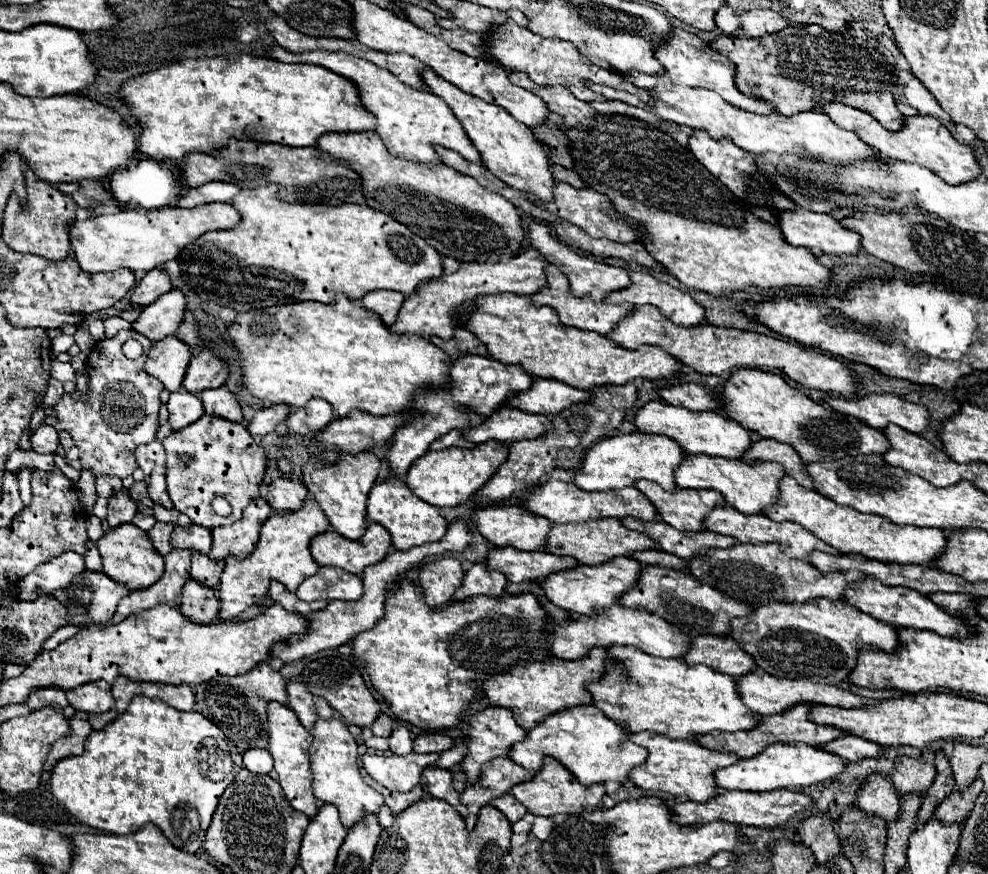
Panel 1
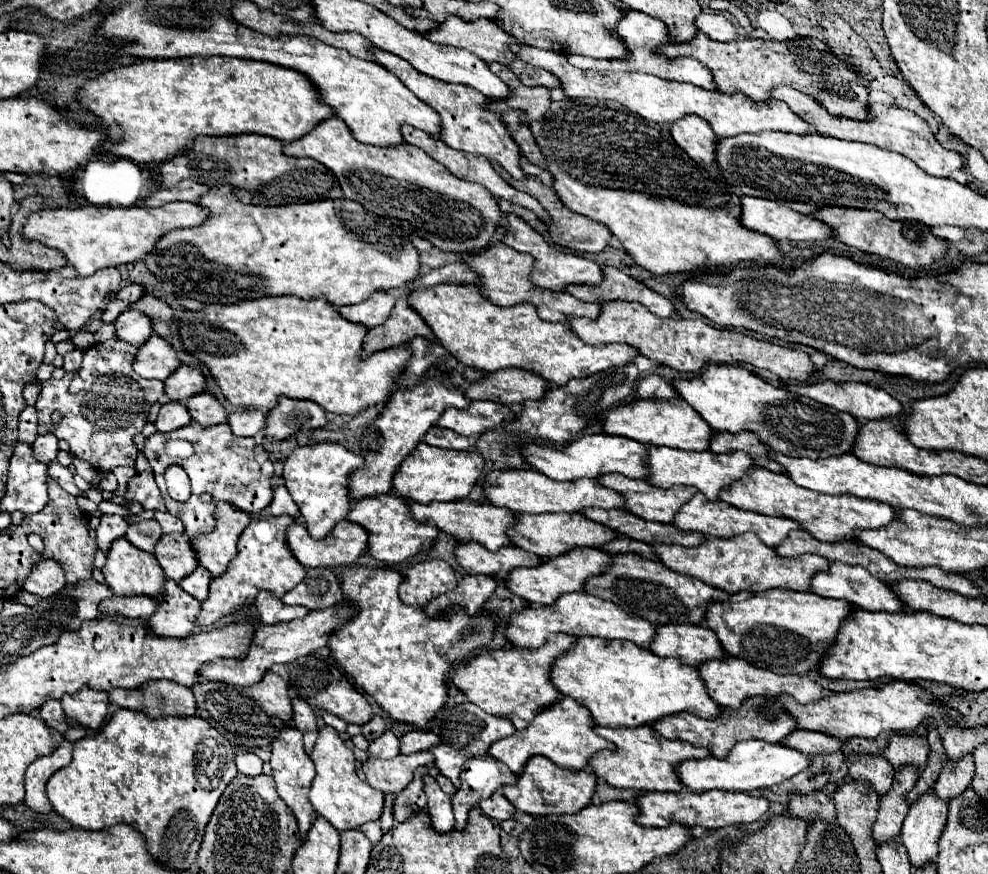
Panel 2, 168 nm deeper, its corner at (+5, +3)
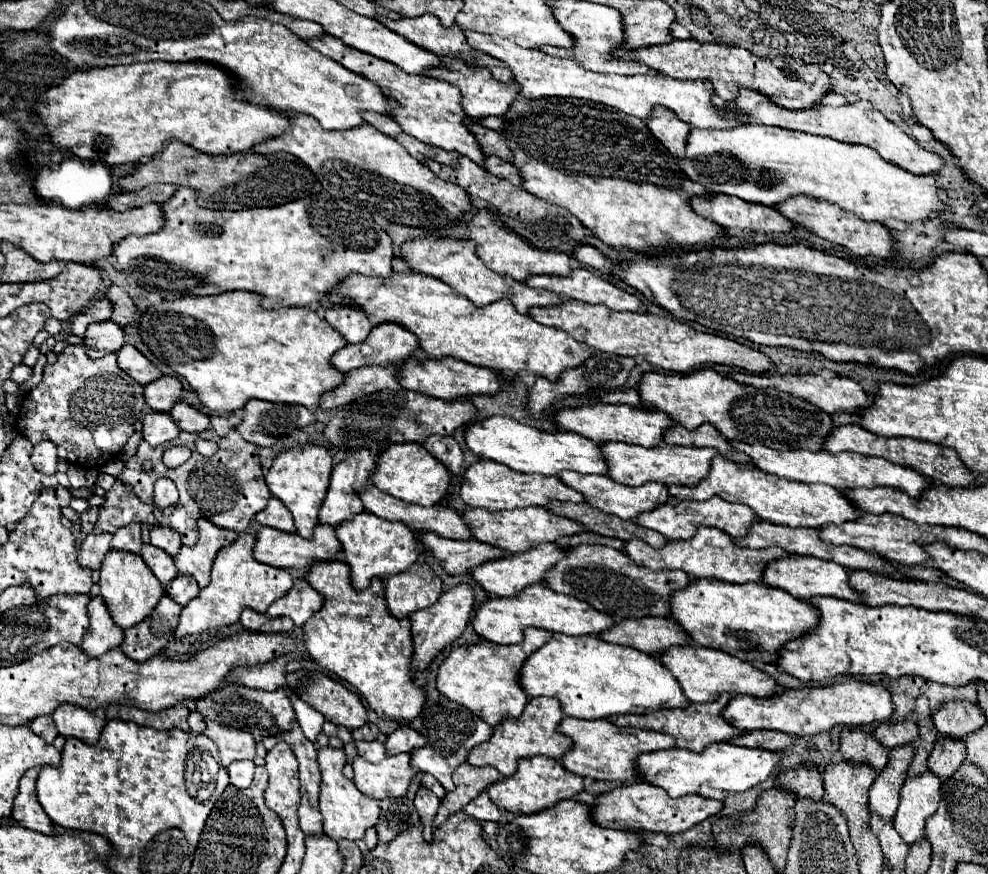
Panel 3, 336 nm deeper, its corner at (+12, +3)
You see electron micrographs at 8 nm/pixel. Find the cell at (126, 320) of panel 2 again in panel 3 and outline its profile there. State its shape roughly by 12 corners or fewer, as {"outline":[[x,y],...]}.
{"outline":[[112,319],[92,323],[84,345],[94,359],[120,351],[124,329]]}

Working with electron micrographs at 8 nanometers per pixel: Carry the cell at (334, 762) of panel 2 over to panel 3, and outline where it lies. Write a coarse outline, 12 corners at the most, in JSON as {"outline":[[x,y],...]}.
{"outline":[[318,751],[324,833],[358,841],[380,801],[342,775],[346,753]]}

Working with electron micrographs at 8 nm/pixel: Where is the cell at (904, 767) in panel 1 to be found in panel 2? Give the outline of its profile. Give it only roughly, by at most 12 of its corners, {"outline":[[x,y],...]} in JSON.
{"outline":[[891,735],[883,757],[893,767],[923,769],[929,753],[919,735]]}

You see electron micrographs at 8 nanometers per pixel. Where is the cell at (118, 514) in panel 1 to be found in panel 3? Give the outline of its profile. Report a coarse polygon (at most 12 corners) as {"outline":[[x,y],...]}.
{"outline":[[90,533],[80,563],[100,569],[110,551],[112,533]]}

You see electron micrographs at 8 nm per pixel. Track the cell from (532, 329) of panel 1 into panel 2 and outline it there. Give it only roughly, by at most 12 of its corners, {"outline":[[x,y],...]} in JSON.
{"outline":[[473,285],[413,289],[409,305],[465,367],[551,385],[631,363],[531,303]]}

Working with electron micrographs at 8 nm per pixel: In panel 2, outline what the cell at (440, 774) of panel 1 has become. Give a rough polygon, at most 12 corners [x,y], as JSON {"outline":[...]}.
{"outline":[[423,777],[427,813],[437,833],[453,829],[451,797]]}

